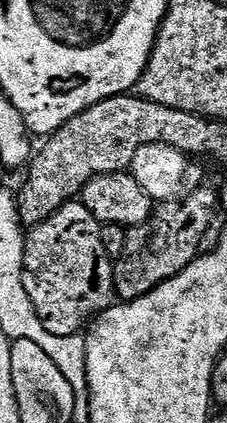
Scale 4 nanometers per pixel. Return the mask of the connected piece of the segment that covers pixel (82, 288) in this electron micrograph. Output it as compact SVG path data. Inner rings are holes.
M73 202L62 205L46 222L36 224L25 235L22 282L42 326L50 334L77 335L117 299L112 273L114 260L102 247L100 226L84 203Z

